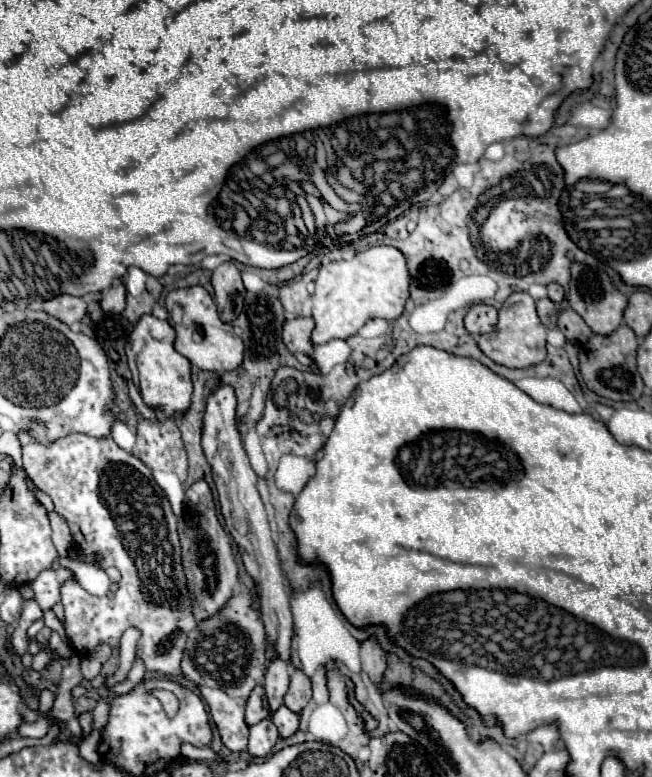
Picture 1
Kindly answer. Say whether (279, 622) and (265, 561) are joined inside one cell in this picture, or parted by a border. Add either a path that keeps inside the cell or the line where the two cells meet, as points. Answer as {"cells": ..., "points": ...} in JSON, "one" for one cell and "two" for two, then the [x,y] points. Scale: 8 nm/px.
{"cells":"one","points":[[281,620]]}

